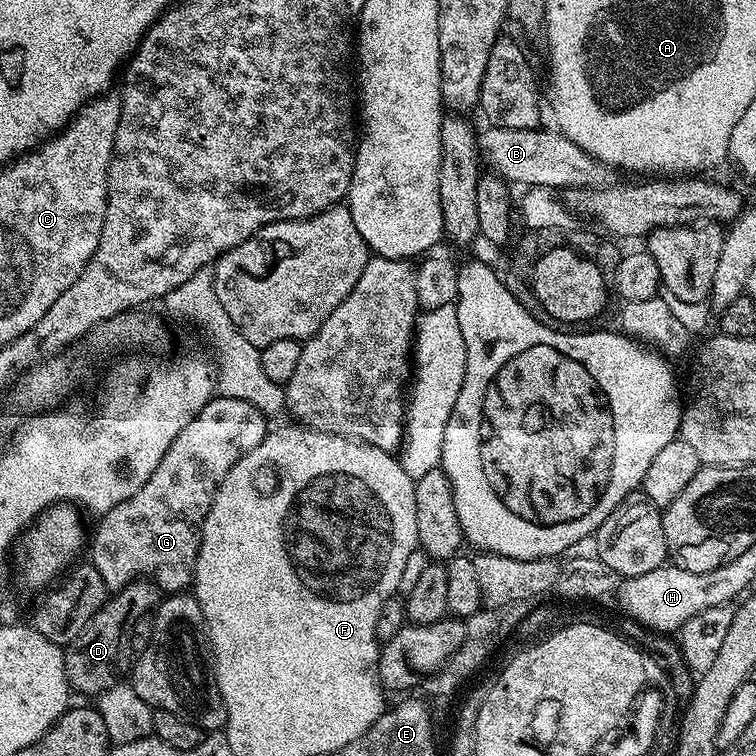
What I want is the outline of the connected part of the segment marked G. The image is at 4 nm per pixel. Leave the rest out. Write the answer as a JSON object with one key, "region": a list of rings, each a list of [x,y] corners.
{"region":[[[217,395],[200,411],[199,414],[182,429],[178,438],[170,442],[166,454],[162,454],[162,462],[158,462],[158,470],[146,478],[146,486],[138,490],[126,502],[114,506],[114,510],[103,513],[96,524],[96,533],[91,533],[90,548],[92,556],[90,562],[98,570],[102,582],[110,590],[119,590],[132,583],[133,580],[146,579],[152,581],[161,593],[180,594],[184,588],[193,583],[196,575],[196,559],[200,549],[200,531],[204,525],[206,514],[214,502],[214,494],[218,486],[230,474],[230,470],[262,438],[270,431],[270,424],[266,417],[248,402],[238,398],[226,398]]]}

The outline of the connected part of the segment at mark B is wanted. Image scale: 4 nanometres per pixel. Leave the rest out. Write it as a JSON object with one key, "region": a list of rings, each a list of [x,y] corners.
{"region":[[[491,126],[485,129],[485,132],[481,131],[478,136],[478,149],[483,163],[497,176],[507,180],[509,185],[524,184],[523,186],[567,190],[570,188],[608,188],[611,184],[617,183],[617,169],[586,154],[582,146],[578,146],[558,130],[544,132],[543,127],[514,130]]]}

